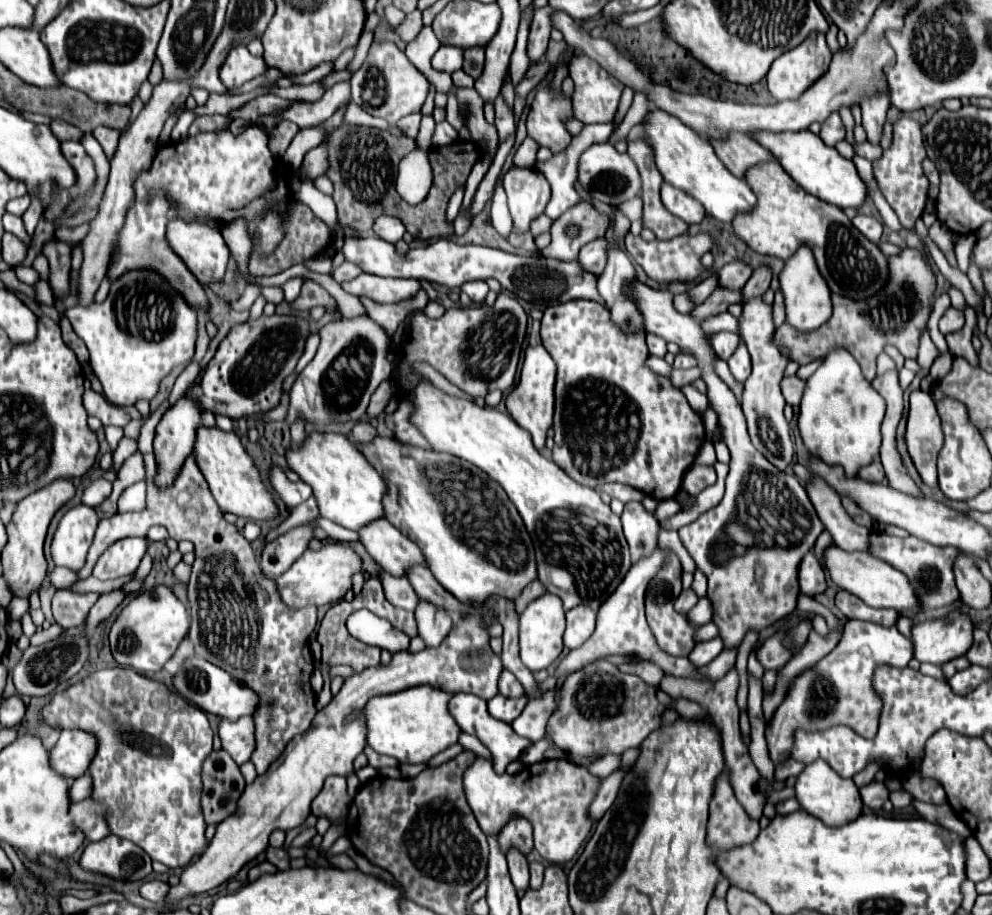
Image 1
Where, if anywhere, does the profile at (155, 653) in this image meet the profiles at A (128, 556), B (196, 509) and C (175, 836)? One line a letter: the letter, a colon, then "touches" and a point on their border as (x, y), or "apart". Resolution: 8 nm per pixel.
A: apart
B: touches (190, 621)
C: touches (133, 669)

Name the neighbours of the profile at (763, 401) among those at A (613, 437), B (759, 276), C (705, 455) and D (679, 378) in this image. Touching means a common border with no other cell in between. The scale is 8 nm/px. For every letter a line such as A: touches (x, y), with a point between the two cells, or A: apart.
A: apart
B: touches (752, 300)
C: apart
D: apart

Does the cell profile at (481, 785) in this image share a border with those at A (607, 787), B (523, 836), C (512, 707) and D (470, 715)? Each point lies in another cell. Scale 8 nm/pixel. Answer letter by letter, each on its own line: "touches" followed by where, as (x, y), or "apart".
A: touches (590, 803)
B: touches (527, 819)
C: apart
D: touches (496, 771)

